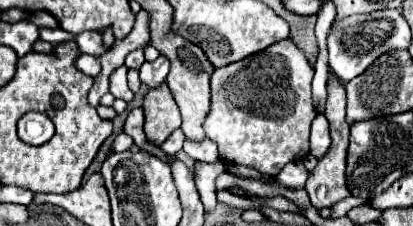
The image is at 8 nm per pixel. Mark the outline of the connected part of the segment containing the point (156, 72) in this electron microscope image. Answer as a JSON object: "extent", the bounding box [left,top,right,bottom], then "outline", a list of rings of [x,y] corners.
{"extent":[140,56,170,88],"outline":[[[158,56],[154,62],[144,62],[140,66],[140,80],[142,80],[142,84],[146,84],[148,88],[162,86],[166,82],[168,68],[170,68],[170,62],[164,56]]]}

